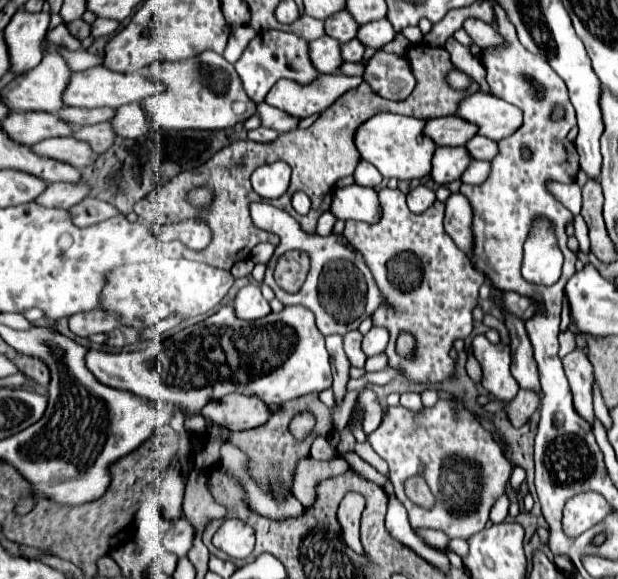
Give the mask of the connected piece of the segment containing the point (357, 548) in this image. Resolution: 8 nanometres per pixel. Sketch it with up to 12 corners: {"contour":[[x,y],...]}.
{"contour":[[344,496],[338,508],[338,522],[344,542],[364,554],[360,542],[360,516],[364,498]]}

